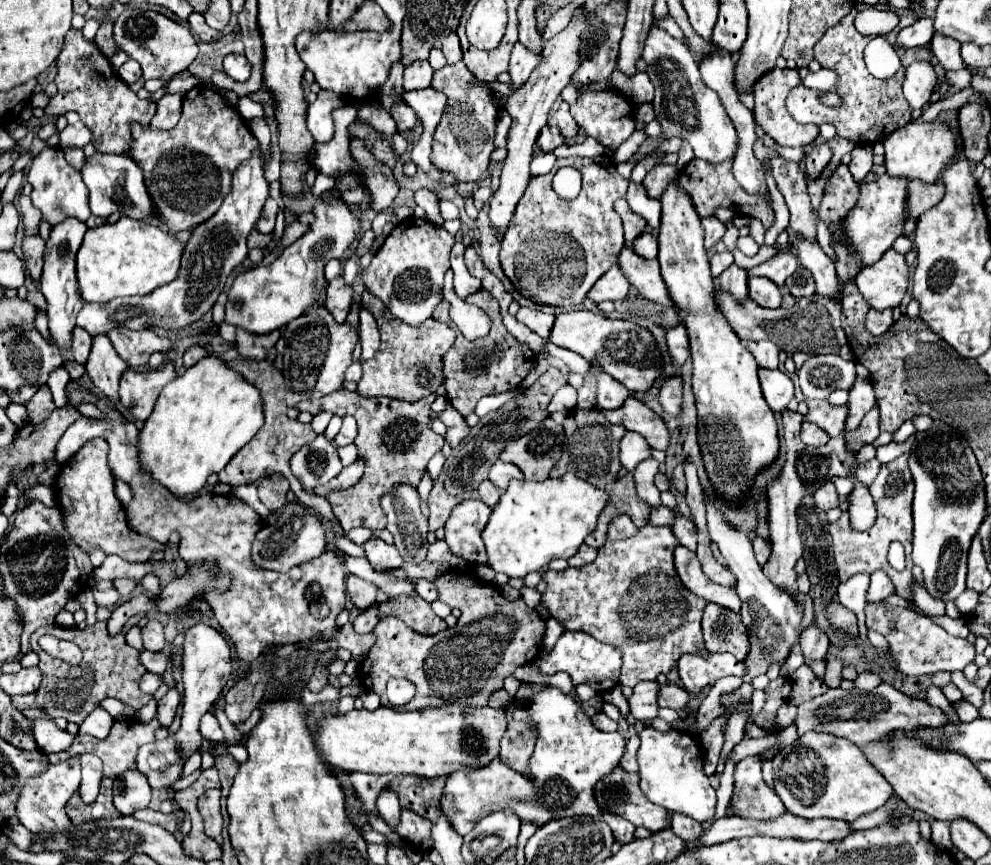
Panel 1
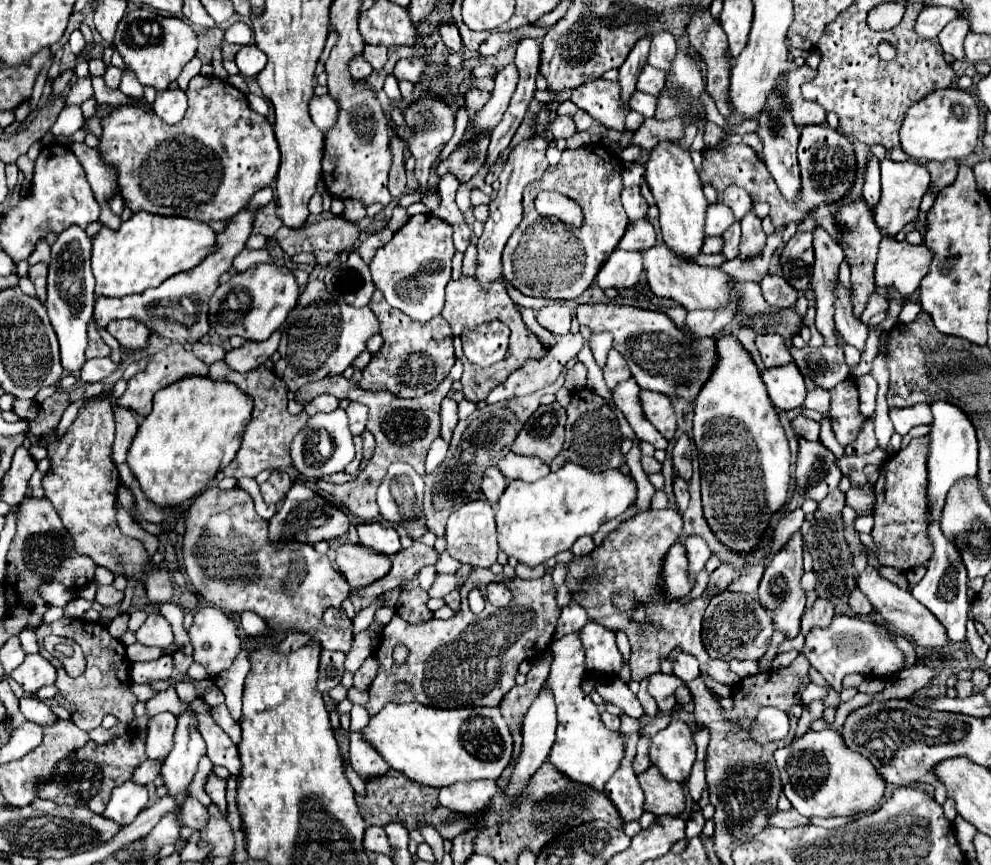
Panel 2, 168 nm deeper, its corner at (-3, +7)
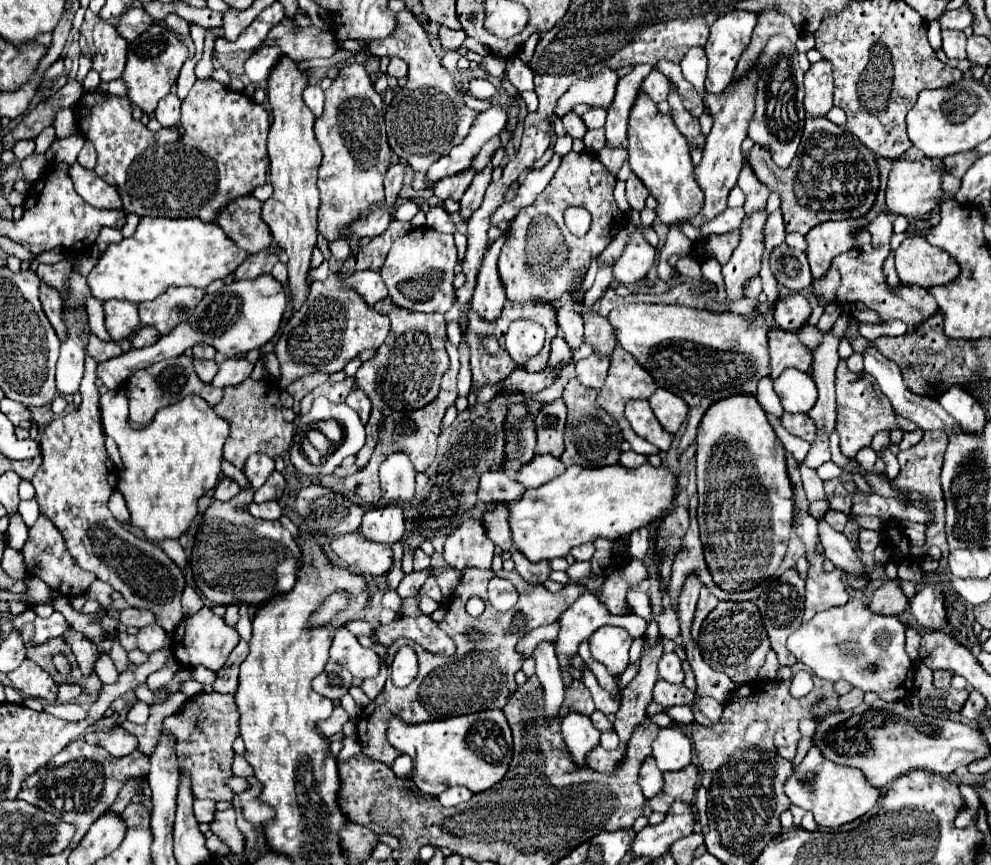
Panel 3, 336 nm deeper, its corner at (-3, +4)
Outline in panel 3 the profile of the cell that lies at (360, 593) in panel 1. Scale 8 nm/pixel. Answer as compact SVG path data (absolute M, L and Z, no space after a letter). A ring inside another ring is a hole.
M363 533L333 537L331 549L361 575L385 575L393 565L393 551L385 543L371 543Z

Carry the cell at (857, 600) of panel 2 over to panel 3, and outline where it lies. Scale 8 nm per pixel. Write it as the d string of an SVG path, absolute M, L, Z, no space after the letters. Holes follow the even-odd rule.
M889 579L881 589L877 589L871 597L869 607L881 615L901 615L909 607L909 599L901 589L899 579Z

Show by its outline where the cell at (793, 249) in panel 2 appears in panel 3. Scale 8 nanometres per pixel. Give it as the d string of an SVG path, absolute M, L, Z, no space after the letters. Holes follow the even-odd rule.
M843 219L843 221L825 221L813 227L805 239L809 243L807 255L813 279L819 279L823 271L831 265L831 259L855 249L855 235L861 231L865 223L857 219Z

